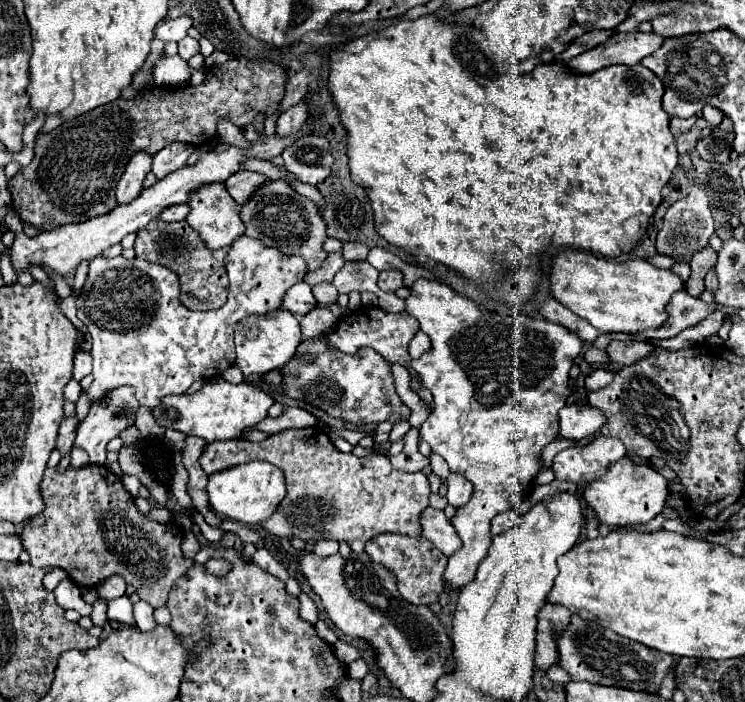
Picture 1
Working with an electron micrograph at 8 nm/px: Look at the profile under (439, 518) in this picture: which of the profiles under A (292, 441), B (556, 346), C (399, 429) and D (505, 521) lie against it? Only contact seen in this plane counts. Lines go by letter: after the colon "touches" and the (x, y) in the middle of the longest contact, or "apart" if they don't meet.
A: touches (419, 518)
B: touches (458, 536)
C: apart
D: apart

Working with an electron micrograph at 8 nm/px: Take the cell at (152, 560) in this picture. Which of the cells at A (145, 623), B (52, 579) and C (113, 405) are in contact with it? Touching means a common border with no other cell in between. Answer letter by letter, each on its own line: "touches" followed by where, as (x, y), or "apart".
A: touches (148, 603)
B: touches (60, 568)
C: touches (96, 465)

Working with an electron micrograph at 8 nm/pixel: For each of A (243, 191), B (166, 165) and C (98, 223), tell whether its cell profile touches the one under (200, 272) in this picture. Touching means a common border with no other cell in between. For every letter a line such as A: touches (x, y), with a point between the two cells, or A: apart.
A: apart
B: apart
C: touches (147, 225)

